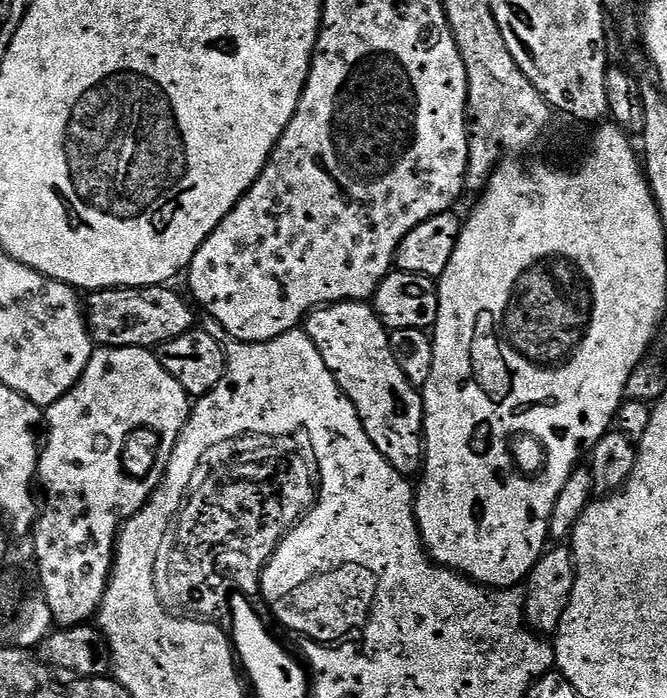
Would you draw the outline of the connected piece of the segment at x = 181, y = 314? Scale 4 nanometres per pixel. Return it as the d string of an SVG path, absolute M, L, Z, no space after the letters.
M172 286L154 288L101 288L93 291L86 300L86 319L88 333L101 348L146 348L159 349L161 344L170 342L182 334L193 331L196 316L192 313L193 305L183 300Z

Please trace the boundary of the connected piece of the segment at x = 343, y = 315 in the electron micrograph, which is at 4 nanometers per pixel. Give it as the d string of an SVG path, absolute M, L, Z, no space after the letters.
M346 300L343 304L317 308L307 317L306 331L322 354L322 362L326 362L338 386L358 410L358 418L366 434L370 434L370 442L378 446L394 470L409 478L415 477L424 467L424 398L421 389L410 383L406 374L402 374L402 366L398 366L390 350L389 329L377 316L375 307L368 302Z

